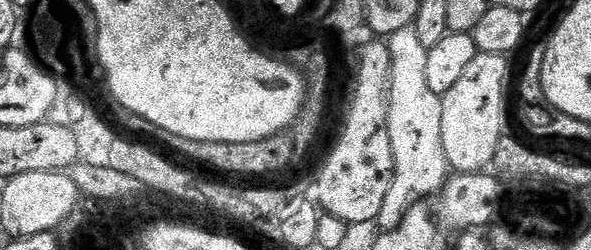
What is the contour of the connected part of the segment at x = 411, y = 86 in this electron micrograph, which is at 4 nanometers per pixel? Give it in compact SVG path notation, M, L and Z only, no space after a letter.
M413 27L395 31L387 37L387 44L393 64L389 84L389 130L395 155L395 171L391 191L387 191L387 199L383 199L383 211L379 211L376 219L376 224L381 225L382 230L396 228L414 203L440 193L451 176L449 161L441 142L442 94L431 91L427 84L429 50L419 43Z

